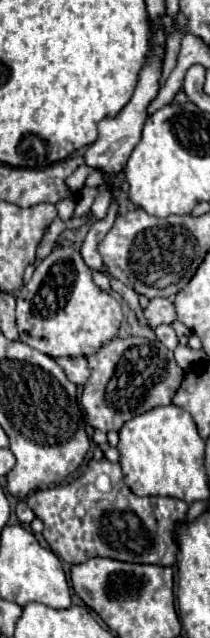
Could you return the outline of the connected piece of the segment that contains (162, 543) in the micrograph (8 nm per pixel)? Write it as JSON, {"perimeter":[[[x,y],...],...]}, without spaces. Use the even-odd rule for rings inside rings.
{"perimeter":[[[106,458],[90,460],[82,476],[70,484],[38,490],[26,498],[32,512],[44,522],[44,538],[52,552],[68,564],[82,564],[94,556],[112,558],[132,564],[156,564],[174,566],[176,564],[176,542],[172,530],[176,524],[186,520],[188,504],[178,498],[146,496],[138,498],[124,484],[120,464]],[[100,474],[108,474],[112,482],[110,492],[100,492],[94,480]]]}

